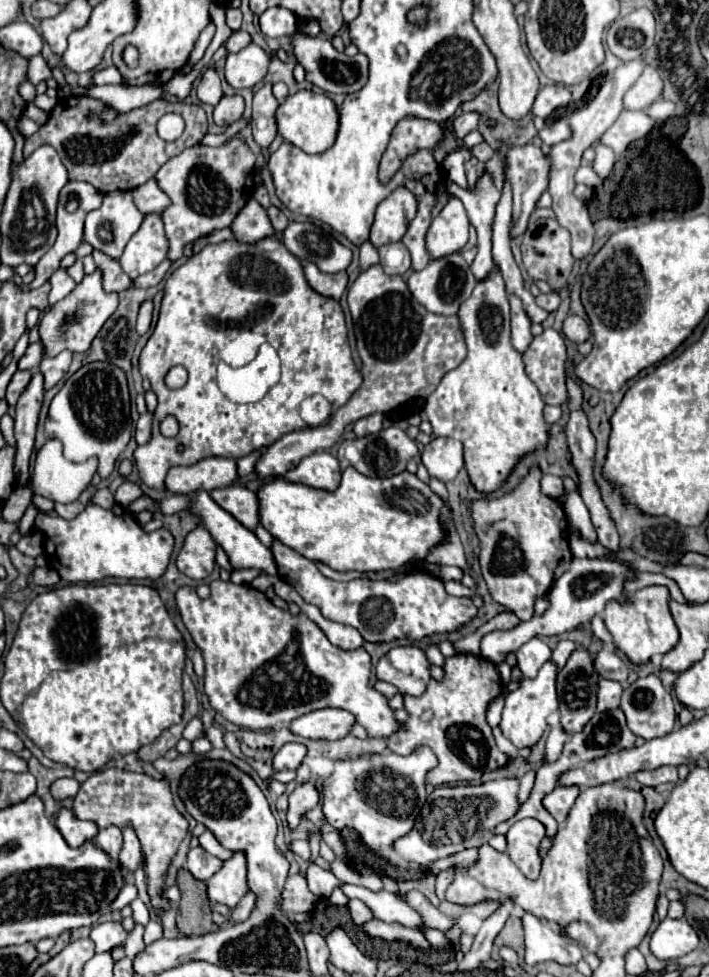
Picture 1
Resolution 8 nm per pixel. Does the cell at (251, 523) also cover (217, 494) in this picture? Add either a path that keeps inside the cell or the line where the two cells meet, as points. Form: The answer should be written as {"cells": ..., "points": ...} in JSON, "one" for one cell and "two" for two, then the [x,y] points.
{"cells":"one","points":[[248,503],[231,493]]}

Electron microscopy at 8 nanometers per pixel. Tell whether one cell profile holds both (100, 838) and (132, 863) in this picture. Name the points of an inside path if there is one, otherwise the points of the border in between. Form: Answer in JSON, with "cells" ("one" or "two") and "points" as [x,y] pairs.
{"cells":"two","points":[[118,860],[119,853],[121,852],[121,847],[123,846],[122,828]]}

